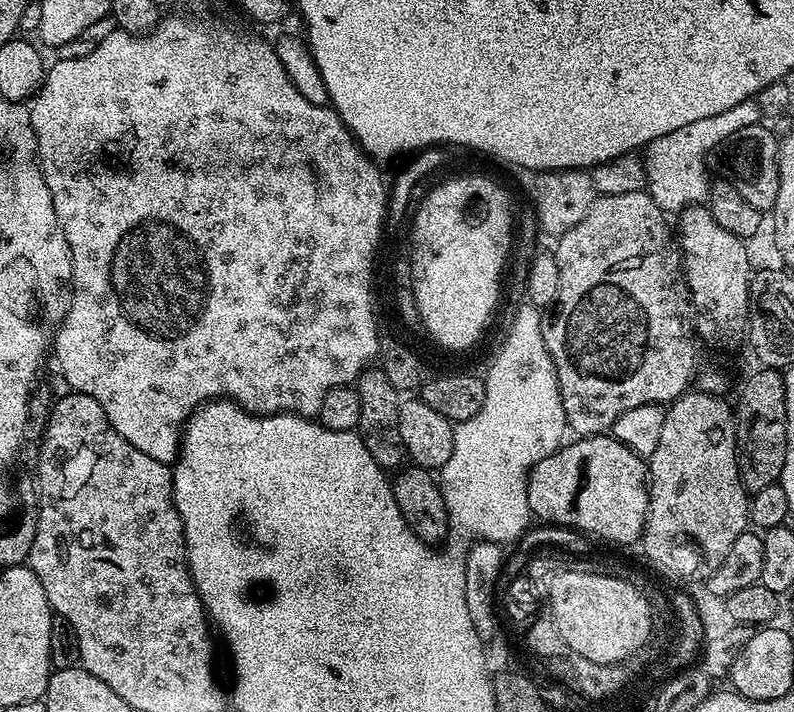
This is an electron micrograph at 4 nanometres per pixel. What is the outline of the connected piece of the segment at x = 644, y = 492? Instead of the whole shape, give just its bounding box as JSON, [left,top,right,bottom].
[528,434,649,544]

